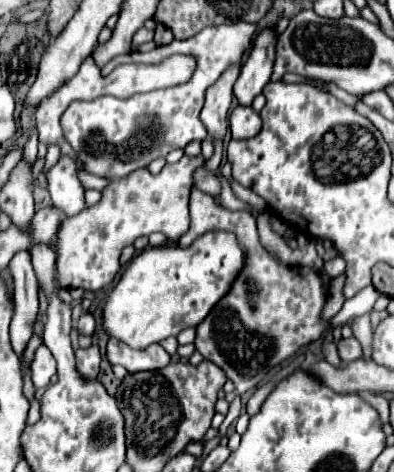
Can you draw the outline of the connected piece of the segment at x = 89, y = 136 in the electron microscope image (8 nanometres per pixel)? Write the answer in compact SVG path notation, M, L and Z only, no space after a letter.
M232 22L214 28L204 28L200 34L188 40L174 40L166 46L156 46L150 52L128 52L114 58L102 68L102 76L108 76L116 66L124 62L162 62L162 58L174 54L190 54L196 58L198 68L190 82L174 86L170 90L154 90L146 94L136 94L132 98L120 100L114 96L100 96L96 100L76 100L72 102L60 118L62 132L72 150L82 158L84 168L90 174L102 178L124 178L136 168L146 168L152 160L164 158L174 148L184 148L190 140L204 140L206 128L202 126L198 114L204 106L206 90L224 74L230 66L240 64L244 52L250 48L252 36L256 32L254 24Z

